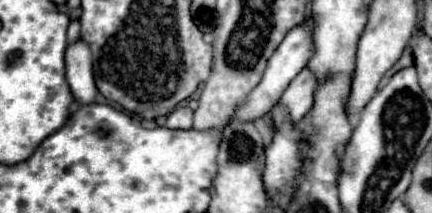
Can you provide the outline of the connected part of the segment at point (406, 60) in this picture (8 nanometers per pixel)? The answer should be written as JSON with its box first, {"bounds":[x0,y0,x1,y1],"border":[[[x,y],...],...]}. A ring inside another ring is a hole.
{"bounds":[386,47,414,77],"border":[[[406,47],[406,51],[404,51],[404,55],[398,59],[398,63],[386,73],[388,77],[392,77],[396,71],[400,71],[400,69],[404,69],[404,67],[410,67],[414,63],[414,57],[412,57],[412,49],[410,47]]]}

